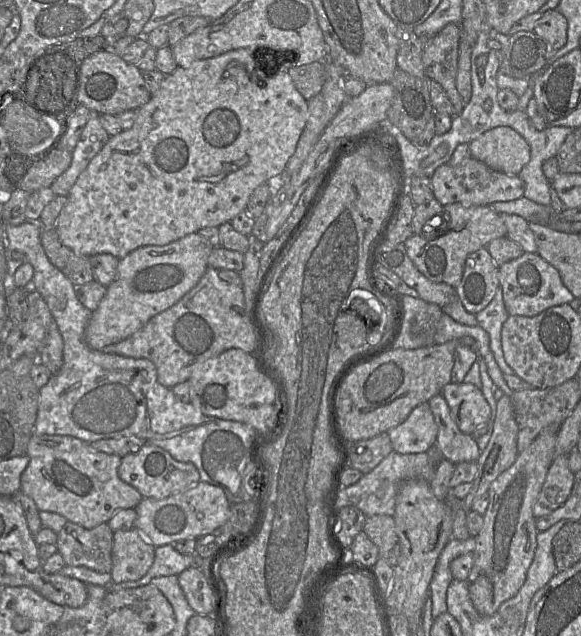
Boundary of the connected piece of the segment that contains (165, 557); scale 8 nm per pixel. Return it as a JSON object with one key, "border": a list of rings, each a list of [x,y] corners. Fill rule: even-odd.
{"border":[[[167,544],[159,547],[155,547],[155,558],[154,562],[149,569],[149,571],[142,577],[141,579],[137,581],[126,581],[123,582],[127,583],[130,582],[130,584],[137,583],[137,587],[145,586],[151,582],[151,580],[155,577],[161,577],[161,576],[171,576],[176,575],[179,576],[180,573],[182,573],[187,568],[198,565],[199,566],[199,558],[196,554],[181,554],[178,552],[173,544]]]}

